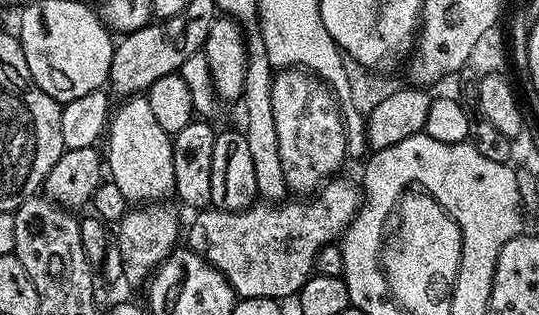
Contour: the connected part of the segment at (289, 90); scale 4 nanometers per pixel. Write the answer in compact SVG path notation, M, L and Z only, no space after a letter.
M285 68L273 75L271 109L278 136L279 160L288 189L297 196L312 196L331 178L338 177L341 165L347 161L345 124L334 93L320 78L300 69Z

